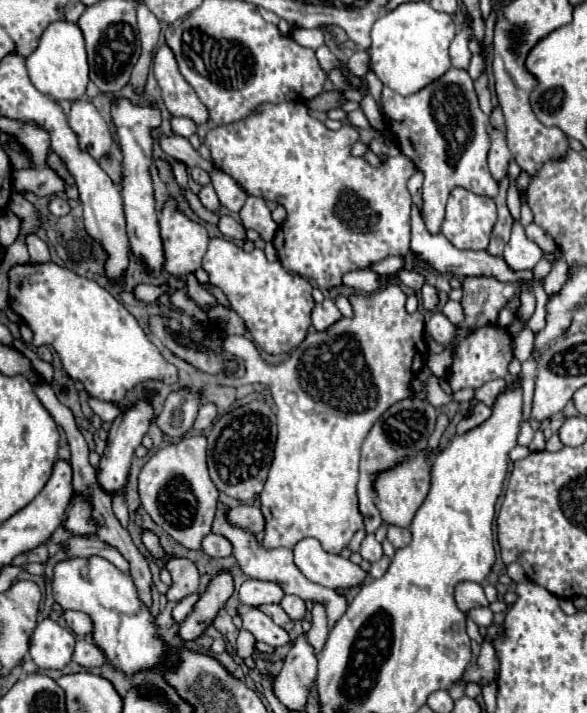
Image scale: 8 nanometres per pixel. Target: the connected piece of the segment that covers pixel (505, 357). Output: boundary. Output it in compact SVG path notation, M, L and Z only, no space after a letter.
M486 325L476 329L468 339L460 341L454 353L454 363L448 373L448 383L452 391L460 391L464 387L482 387L484 383L508 377L508 363L512 361L512 337L508 329L500 325Z

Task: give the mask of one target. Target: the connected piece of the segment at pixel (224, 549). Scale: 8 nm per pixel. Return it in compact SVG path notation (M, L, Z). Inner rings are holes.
M208 533L202 541L202 551L210 557L228 557L228 555L232 555L232 543L226 537Z

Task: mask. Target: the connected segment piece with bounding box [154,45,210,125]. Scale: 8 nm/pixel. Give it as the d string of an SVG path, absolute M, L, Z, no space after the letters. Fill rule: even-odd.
M160 45L154 55L154 77L160 85L162 99L166 109L174 117L190 117L196 125L208 121L206 105L196 97L194 89L180 77L176 59L172 57L172 49L168 45Z

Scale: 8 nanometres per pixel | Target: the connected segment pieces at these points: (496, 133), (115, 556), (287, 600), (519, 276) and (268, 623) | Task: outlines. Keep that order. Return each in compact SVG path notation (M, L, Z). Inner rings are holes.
M496 107L492 111L490 127L492 127L490 129L492 147L490 147L490 153L488 153L488 167L490 167L492 177L498 181L508 173L508 161L512 159L512 155L506 147L506 133L504 133L506 129L504 129L504 117L502 117L500 107Z
M70 537L66 541L66 547L68 547L68 555L76 555L76 557L100 555L100 557L108 559L112 565L116 565L120 571L124 571L124 573L130 571L128 561L124 561L122 553L116 547L104 543L104 541L96 539L96 537Z
M286 595L286 597L280 601L280 607L288 613L288 617L290 617L292 621L304 619L304 615L306 615L306 605L304 605L304 601L302 601L300 597L296 597L296 595Z
M412 207L411 211L411 240L410 247L414 253L418 253L418 257L422 261L426 261L428 265L432 265L436 271L440 273L454 273L458 277L476 277L476 273L488 273L488 277L496 277L498 281L512 281L516 285L520 285L520 281L528 283L532 287L534 283L534 271L524 271L524 273L516 273L514 269L508 269L508 263L504 261L504 257L492 257L486 249L482 251L460 251L456 249L444 235L432 235L428 233L420 213L416 207Z
M240 605L238 615L242 617L244 629L248 629L256 637L256 641L264 641L272 647L284 647L290 643L288 631L284 627L276 625L268 615L258 611L256 607Z

